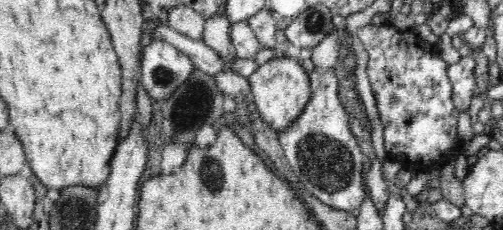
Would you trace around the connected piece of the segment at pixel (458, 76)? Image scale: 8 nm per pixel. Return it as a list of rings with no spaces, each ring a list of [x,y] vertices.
[[[468,55],[461,57],[457,63],[447,68],[447,75],[452,85],[451,99],[459,112],[468,110],[472,98],[478,95],[474,66],[476,66],[474,57]]]

